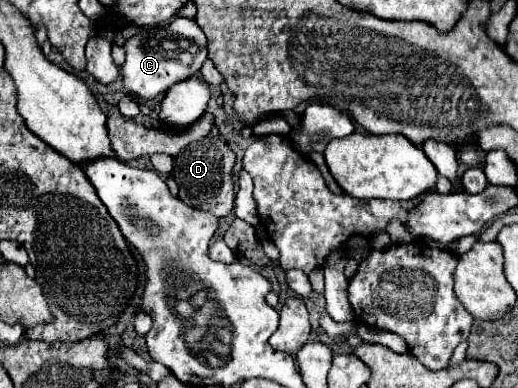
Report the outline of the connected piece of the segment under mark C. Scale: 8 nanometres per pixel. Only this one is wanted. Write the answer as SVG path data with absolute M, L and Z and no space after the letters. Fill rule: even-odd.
M178 17L168 27L154 27L154 29L142 29L126 43L126 63L122 65L122 77L124 87L130 95L136 95L140 99L154 99L160 93L164 93L174 81L192 77L200 71L204 61L208 59L208 47L206 47L206 35L202 29L198 29L194 19ZM184 45L194 45L194 61L190 65L184 65L180 61L180 53L186 51Z

